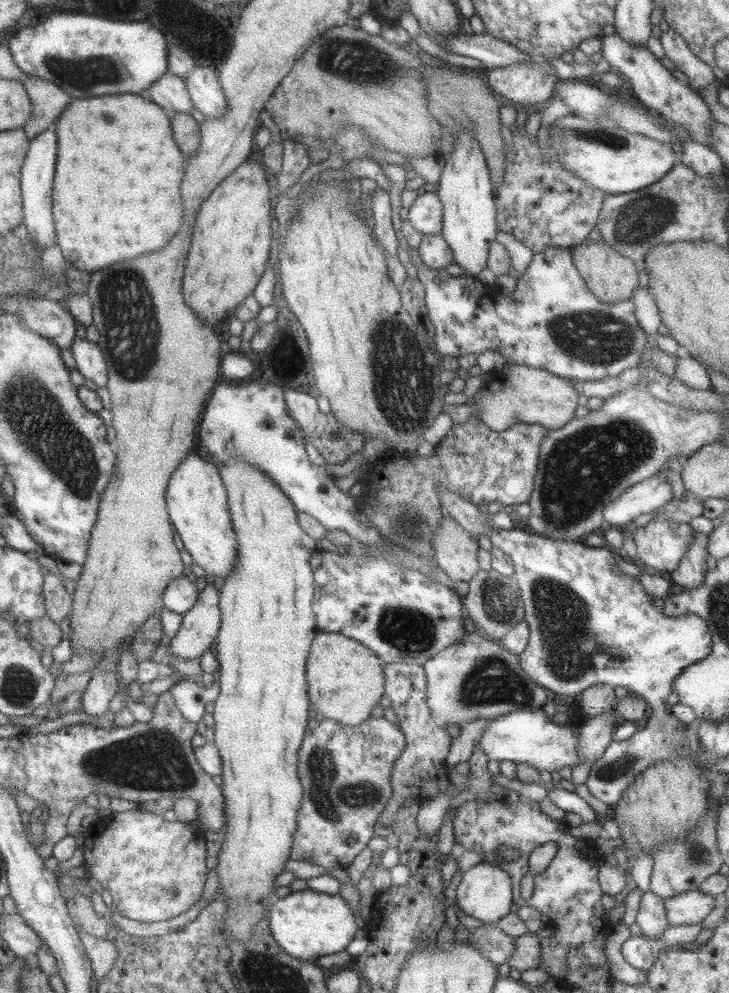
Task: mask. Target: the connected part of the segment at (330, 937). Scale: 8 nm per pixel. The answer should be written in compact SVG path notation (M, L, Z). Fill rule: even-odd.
M309 888L277 898L270 906L267 919L279 948L301 962L315 963L319 956L345 950L359 928L350 906L338 894L328 895Z

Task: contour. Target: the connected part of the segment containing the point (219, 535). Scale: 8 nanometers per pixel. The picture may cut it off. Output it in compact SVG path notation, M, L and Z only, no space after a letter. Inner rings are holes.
M190 451L171 473L164 497L170 523L175 527L184 549L190 554L192 563L200 566L205 574L211 574L213 577L219 576L219 578L224 579L234 569L238 552L236 534L231 524L226 499L226 490L218 469L213 463L207 462L207 460Z

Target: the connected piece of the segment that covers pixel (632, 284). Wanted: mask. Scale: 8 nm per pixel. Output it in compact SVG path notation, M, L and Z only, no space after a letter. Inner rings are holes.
M594 237L581 242L570 251L577 273L583 278L595 299L609 304L631 299L632 292L638 286L638 269L631 260L619 255Z

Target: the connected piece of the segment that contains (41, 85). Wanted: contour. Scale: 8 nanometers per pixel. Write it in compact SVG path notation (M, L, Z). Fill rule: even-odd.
M24 74L21 81L31 103L31 114L22 129L31 140L54 124L59 113L70 103L71 96L52 82L33 75Z

